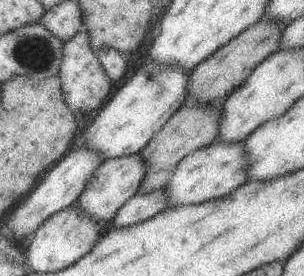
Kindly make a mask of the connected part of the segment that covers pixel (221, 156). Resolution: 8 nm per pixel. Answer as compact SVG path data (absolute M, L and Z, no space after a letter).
M216 140L212 145L189 153L177 165L164 189L169 193L169 207L199 204L225 195L235 194L238 186L249 181L247 167L249 157L245 152L245 140L226 143Z

